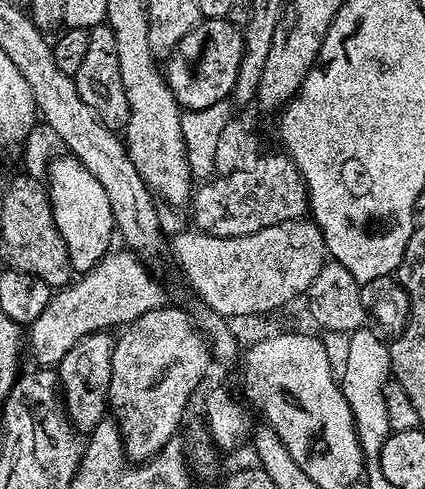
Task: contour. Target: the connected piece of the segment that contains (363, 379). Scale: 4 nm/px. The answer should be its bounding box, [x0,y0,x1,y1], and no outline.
[339,326,392,464]

